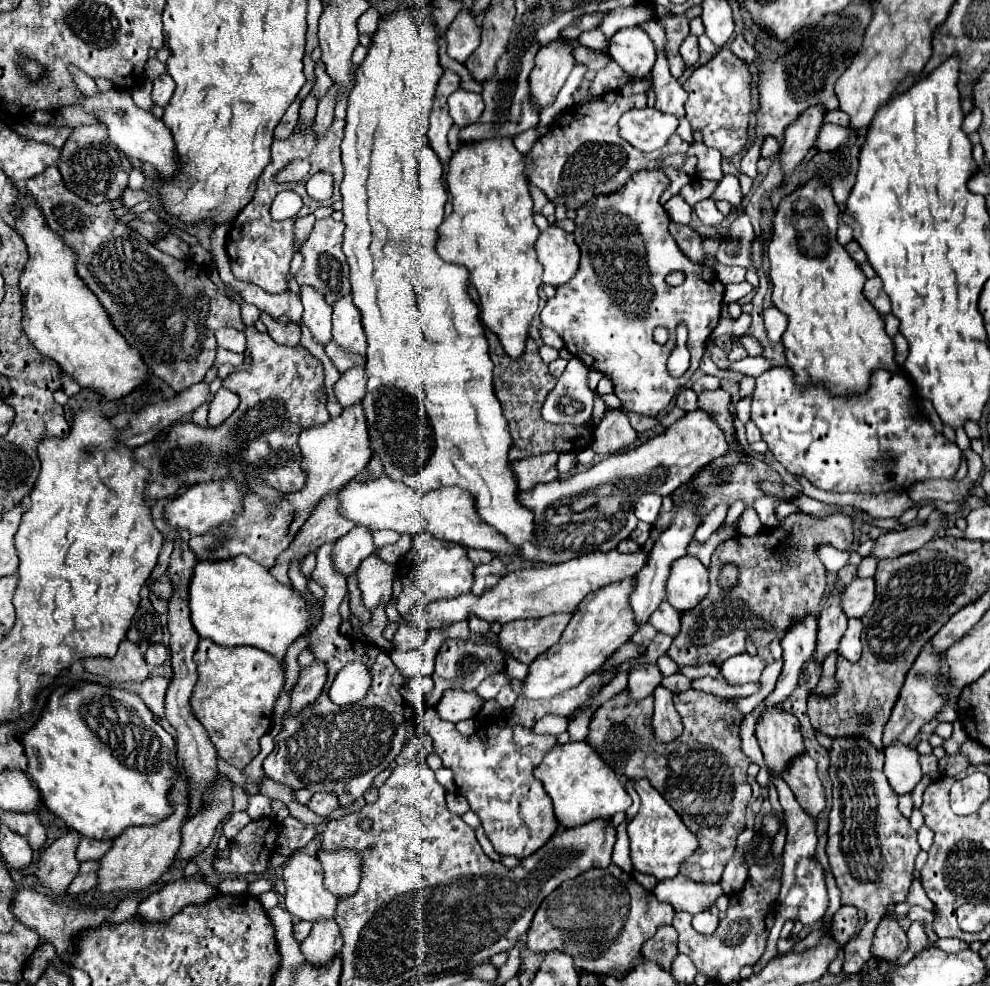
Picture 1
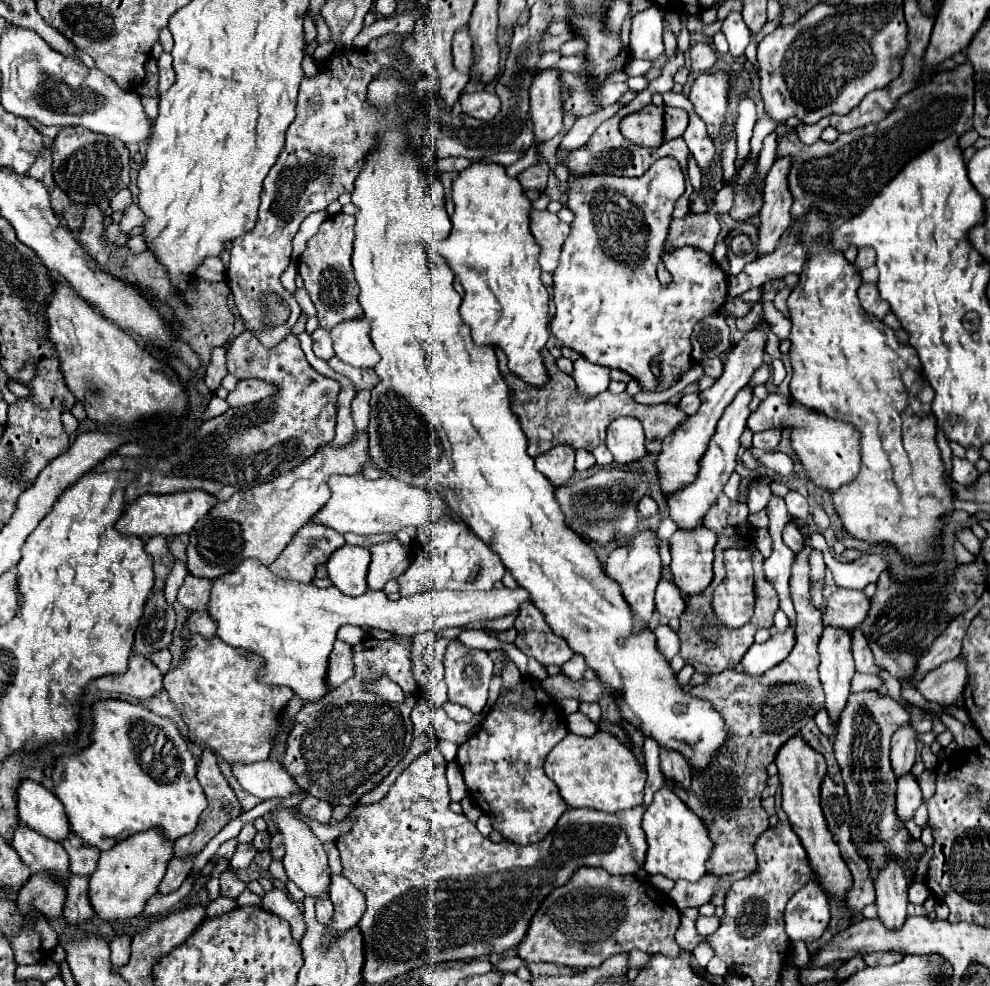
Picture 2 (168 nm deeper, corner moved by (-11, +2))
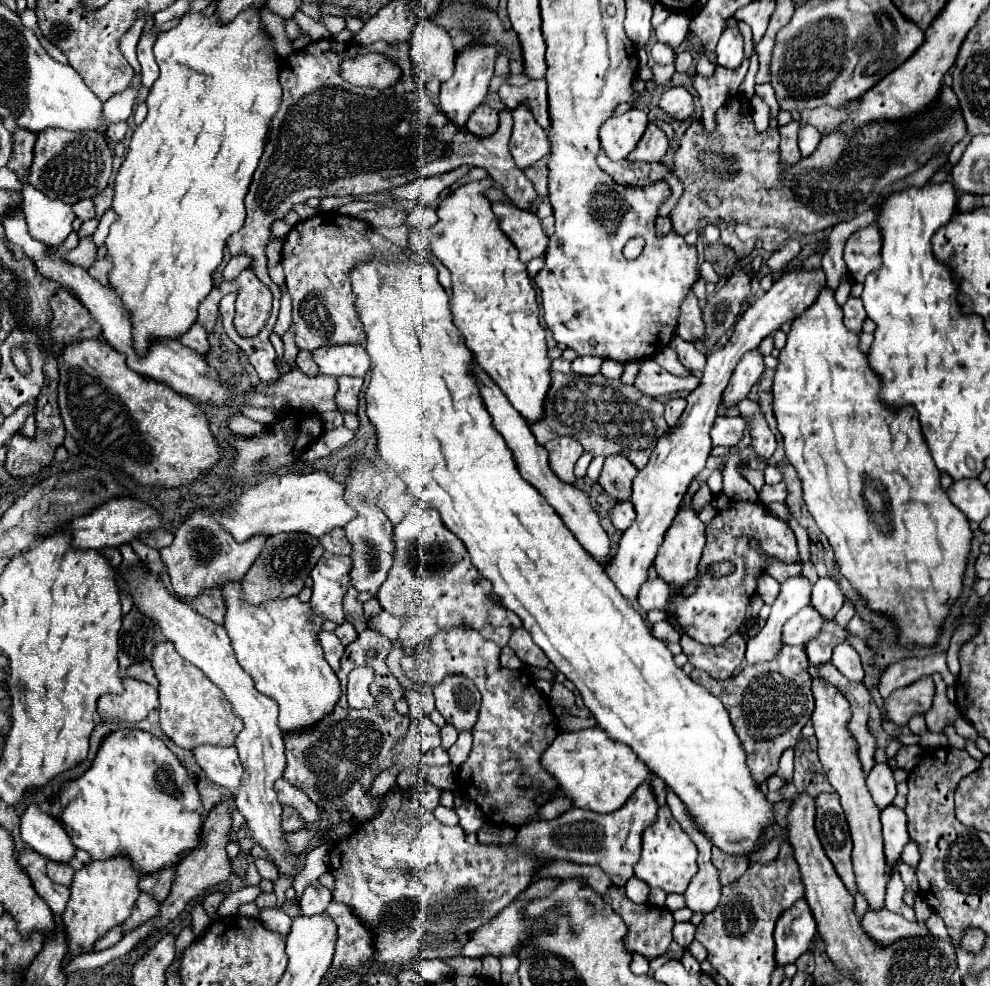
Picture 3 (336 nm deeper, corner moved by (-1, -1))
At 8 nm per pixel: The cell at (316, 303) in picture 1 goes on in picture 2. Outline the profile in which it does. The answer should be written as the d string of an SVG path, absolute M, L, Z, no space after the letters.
M316 329L316 331L312 333L312 341L314 341L312 349L314 349L316 357L320 357L320 359L324 359L324 361L328 361L328 359L334 357L330 331L326 331L326 329Z

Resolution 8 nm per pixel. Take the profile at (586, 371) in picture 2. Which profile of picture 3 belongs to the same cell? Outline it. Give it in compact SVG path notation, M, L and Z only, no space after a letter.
M578 356L574 362L572 362L572 370L580 376L596 376L598 374L598 368L602 366L604 360L598 360L596 356Z

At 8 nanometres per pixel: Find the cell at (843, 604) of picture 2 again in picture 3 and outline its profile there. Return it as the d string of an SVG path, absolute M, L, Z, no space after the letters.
M808 604L802 612L792 616L792 620L784 624L782 630L784 644L806 644L820 634L822 626L824 626L824 616L816 612L812 604Z

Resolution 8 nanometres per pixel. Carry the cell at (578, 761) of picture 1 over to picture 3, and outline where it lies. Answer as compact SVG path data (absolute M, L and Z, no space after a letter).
M602 728L558 734L544 750L540 764L558 782L562 794L572 802L572 806L600 814L618 810L648 778L646 764L642 764L642 760L638 760L626 744L612 740L606 732L602 732Z

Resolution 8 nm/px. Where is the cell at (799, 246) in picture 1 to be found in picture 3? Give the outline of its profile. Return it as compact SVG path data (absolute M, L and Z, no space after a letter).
M824 286L820 290L818 298L814 300L814 304L810 308L806 308L806 312L802 312L800 316L794 318L794 322L790 326L790 332L788 332L788 342L780 350L780 356L778 356L778 366L776 366L774 386L772 386L774 416L778 420L778 430L784 436L786 456L792 462L792 466L796 468L798 478L802 482L804 502L806 502L810 514L814 516L818 528L826 534L828 542L832 544L834 556L836 556L836 562L840 566L842 576L846 576L854 584L854 588L870 604L870 608L882 610L882 612L890 614L896 620L896 624L900 628L900 642L902 644L930 646L930 644L936 642L940 624L942 624L944 616L948 614L948 606L960 596L962 574L964 574L964 566L966 566L966 558L968 558L968 550L970 550L972 530L970 530L968 518L950 502L950 498L942 490L940 472L938 472L938 468L936 468L936 464L930 456L930 450L926 448L924 438L922 438L916 408L906 406L906 414L898 414L898 412L890 410L888 404L884 404L880 400L880 388L882 388L882 378L872 370L872 366L868 362L868 356L860 350L860 332L852 332L844 326L842 308L838 306L838 302L834 298L834 290Z

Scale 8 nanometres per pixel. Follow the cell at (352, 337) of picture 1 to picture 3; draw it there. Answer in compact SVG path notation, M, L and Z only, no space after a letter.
M338 344L322 346L314 350L314 362L320 366L320 374L326 376L366 376L370 370L370 356L362 344Z

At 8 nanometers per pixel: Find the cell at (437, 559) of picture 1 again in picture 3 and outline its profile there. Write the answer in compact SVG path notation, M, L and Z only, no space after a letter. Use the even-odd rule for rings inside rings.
M410 508L402 522L394 528L394 544L394 566L388 572L386 582L380 586L376 598L384 610L394 612L396 616L402 612L410 616L406 628L402 628L398 634L404 648L416 648L420 642L440 632L450 632L462 624L470 624L470 628L480 632L486 640L492 640L504 648L512 632L522 626L514 612L490 602L490 580L486 580L474 568L466 546L442 524L442 518L434 508ZM432 552L438 554L438 562L434 564Z

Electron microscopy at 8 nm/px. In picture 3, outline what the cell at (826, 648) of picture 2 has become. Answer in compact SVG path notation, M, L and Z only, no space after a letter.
M812 684L812 694L816 700L816 708L812 712L812 724L818 738L818 756L822 762L822 768L834 786L834 790L840 796L842 808L846 812L846 820L850 826L850 836L854 842L852 850L852 864L856 874L858 892L866 898L868 906L872 910L886 908L884 896L886 896L886 854L882 848L882 826L880 826L880 808L874 804L868 788L866 778L862 774L862 764L858 760L858 754L854 754L854 738L846 730L846 722L850 720L850 706L848 700L838 692L832 684Z

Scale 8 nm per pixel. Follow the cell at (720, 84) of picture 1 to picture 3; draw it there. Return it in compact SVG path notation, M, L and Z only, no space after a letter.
M676 86L670 88L658 102L658 106L674 116L676 120L688 120L694 116L694 96L690 94L690 90L686 90L684 86Z

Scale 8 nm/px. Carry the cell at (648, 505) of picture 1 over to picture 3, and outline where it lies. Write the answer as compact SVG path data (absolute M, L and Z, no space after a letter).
M622 502L622 504L616 504L612 508L612 524L618 528L618 530L626 530L630 528L630 524L634 522L636 518L636 510L634 510L634 504L632 502Z

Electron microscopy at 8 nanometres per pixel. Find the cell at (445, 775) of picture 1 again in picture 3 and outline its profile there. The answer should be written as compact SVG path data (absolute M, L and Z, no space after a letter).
M426 784L426 790L424 794L420 796L420 802L426 810L434 810L438 804L440 804L440 798L442 798L442 790L432 786L432 784Z

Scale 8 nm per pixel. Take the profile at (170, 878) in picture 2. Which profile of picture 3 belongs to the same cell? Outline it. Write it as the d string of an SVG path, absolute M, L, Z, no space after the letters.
M140 894L138 900L136 900L136 904L134 904L134 912L130 914L130 920L126 920L122 924L124 932L130 932L136 926L140 926L142 922L150 920L152 916L156 916L158 908L160 908L160 902L152 894Z

